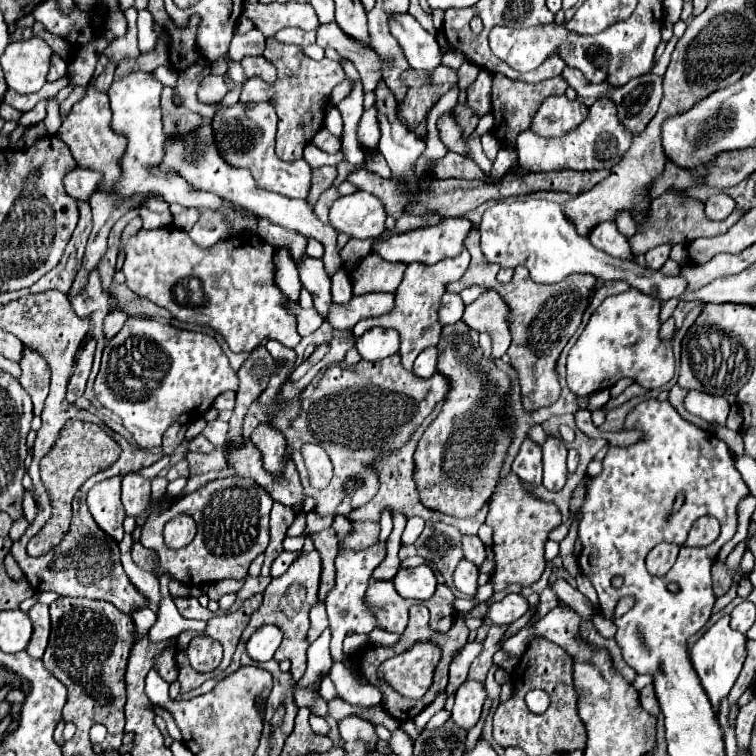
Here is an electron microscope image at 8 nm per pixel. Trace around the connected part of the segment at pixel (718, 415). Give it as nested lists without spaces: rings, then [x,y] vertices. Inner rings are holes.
[[[690,391],[688,397],[684,399],[686,409],[708,421],[708,423],[716,423],[716,425],[726,425],[728,413],[730,413],[730,403],[726,401],[726,397],[714,397],[714,395],[706,395],[702,391]]]

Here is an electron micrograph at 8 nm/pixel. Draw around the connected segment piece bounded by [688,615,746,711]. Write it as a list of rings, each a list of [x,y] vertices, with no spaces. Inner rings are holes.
[[[724,615],[718,623],[714,623],[696,643],[694,647],[688,651],[690,655],[690,661],[692,661],[692,667],[696,669],[700,681],[702,681],[702,687],[708,695],[708,699],[712,701],[712,707],[714,711],[718,711],[718,705],[720,705],[720,699],[726,697],[734,685],[734,681],[738,679],[740,675],[740,669],[742,669],[742,663],[746,659],[746,637],[738,631],[734,631],[730,627],[730,615]]]

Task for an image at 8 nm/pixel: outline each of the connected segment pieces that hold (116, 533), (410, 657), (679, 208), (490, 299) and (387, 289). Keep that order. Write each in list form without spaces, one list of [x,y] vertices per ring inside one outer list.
[[[116,476],[102,483],[96,483],[88,491],[88,509],[98,523],[98,527],[110,535],[114,541],[122,541],[124,537],[124,527],[122,521],[126,517],[122,509],[121,501],[121,481],[122,477]]]
[[[418,641],[408,651],[384,661],[380,665],[380,677],[404,697],[420,699],[432,685],[440,657],[442,651],[438,645],[432,641]]]
[[[666,191],[662,197],[652,201],[650,213],[646,217],[646,221],[642,225],[638,225],[638,233],[634,237],[630,237],[630,245],[632,245],[632,253],[640,255],[646,253],[652,247],[658,247],[662,243],[668,245],[676,245],[676,243],[690,243],[698,237],[716,237],[726,233],[746,211],[733,211],[730,216],[720,222],[710,221],[704,215],[704,205],[700,201],[688,199],[684,195],[680,195],[678,191]]]
[[[488,289],[480,299],[470,303],[464,311],[462,321],[476,331],[486,331],[492,335],[492,359],[498,359],[510,347],[510,331],[508,331],[508,307],[502,303],[502,297]]]
[[[366,255],[360,265],[350,273],[350,281],[354,285],[354,295],[366,293],[394,293],[402,281],[406,265],[404,263],[388,263],[378,255]]]

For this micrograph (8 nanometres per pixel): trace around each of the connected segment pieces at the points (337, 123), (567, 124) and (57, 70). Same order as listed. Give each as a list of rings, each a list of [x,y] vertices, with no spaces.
[[[332,107],[330,115],[326,117],[326,127],[328,127],[328,129],[332,131],[332,135],[336,135],[338,139],[342,137],[342,117],[340,117],[340,113],[338,113],[336,107]]]
[[[566,95],[548,97],[546,101],[542,101],[530,127],[542,137],[560,137],[574,129],[574,125],[580,125],[586,115],[588,107],[576,99],[570,101]]]
[[[52,55],[48,81],[58,81],[58,77],[64,77],[64,75],[66,75],[66,61],[62,61],[58,55]]]

